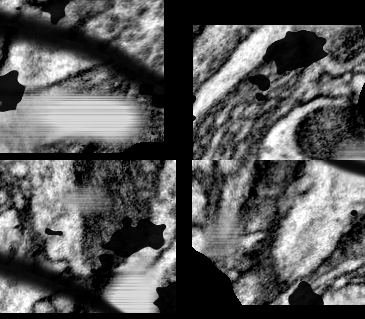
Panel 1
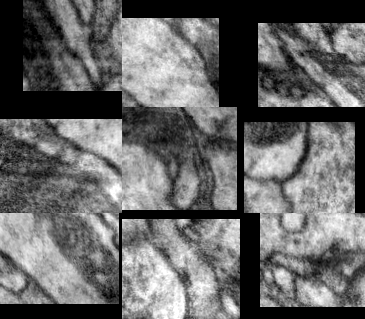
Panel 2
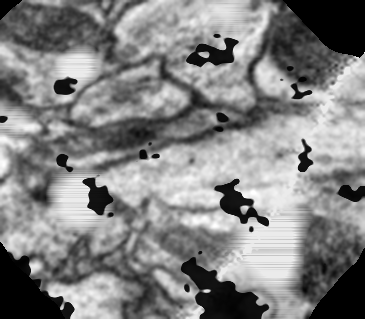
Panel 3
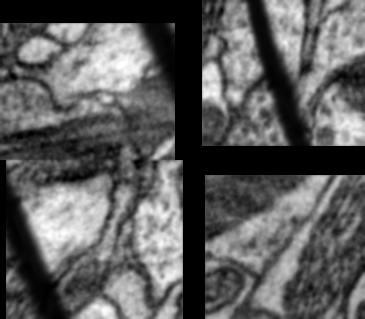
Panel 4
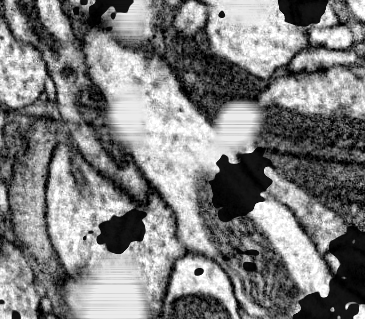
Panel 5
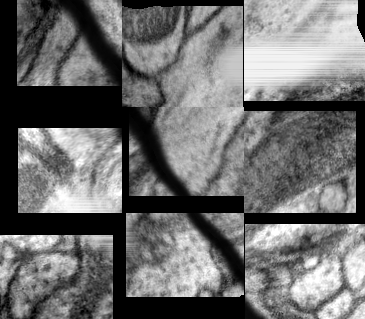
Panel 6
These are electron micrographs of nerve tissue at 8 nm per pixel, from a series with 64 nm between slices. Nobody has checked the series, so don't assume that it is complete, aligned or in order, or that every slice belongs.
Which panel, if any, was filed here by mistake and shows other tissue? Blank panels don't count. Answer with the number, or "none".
none

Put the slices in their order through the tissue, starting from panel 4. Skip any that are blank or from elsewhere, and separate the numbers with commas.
4, 1, 5, 2, 6, 3

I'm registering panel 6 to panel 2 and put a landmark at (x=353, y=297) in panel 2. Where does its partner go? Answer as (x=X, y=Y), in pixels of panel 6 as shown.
(x=290, y=288)

